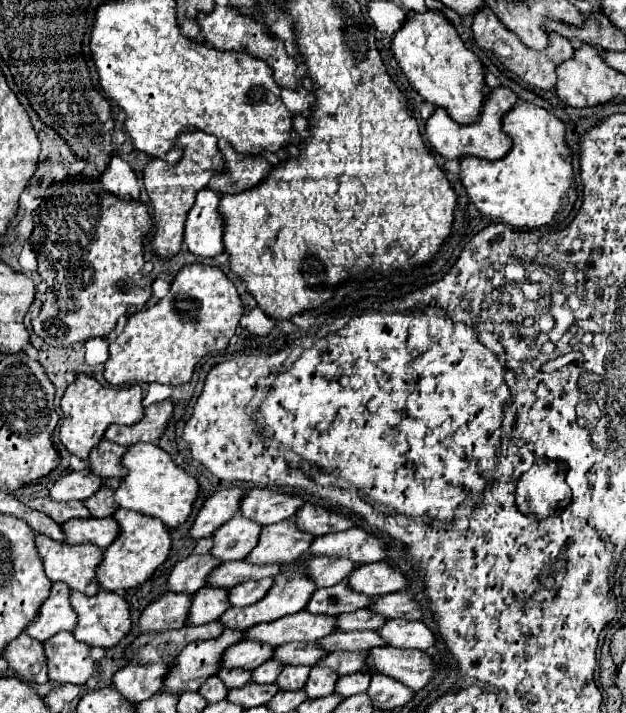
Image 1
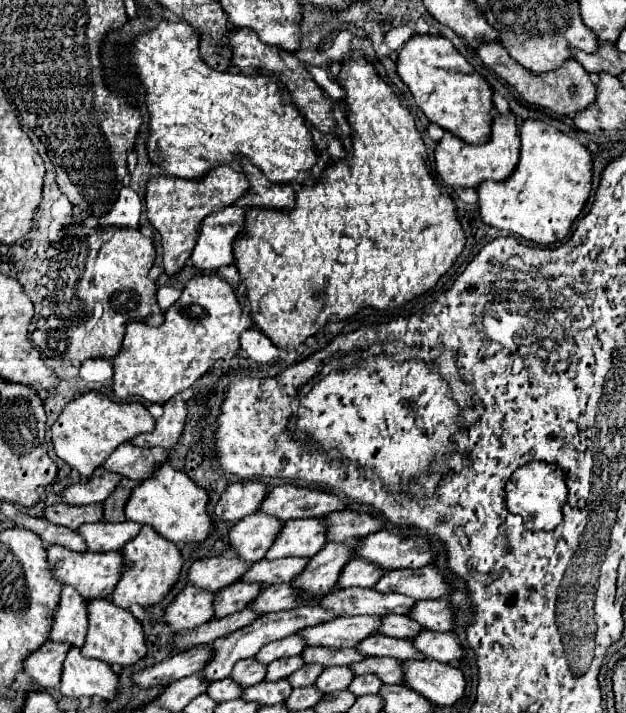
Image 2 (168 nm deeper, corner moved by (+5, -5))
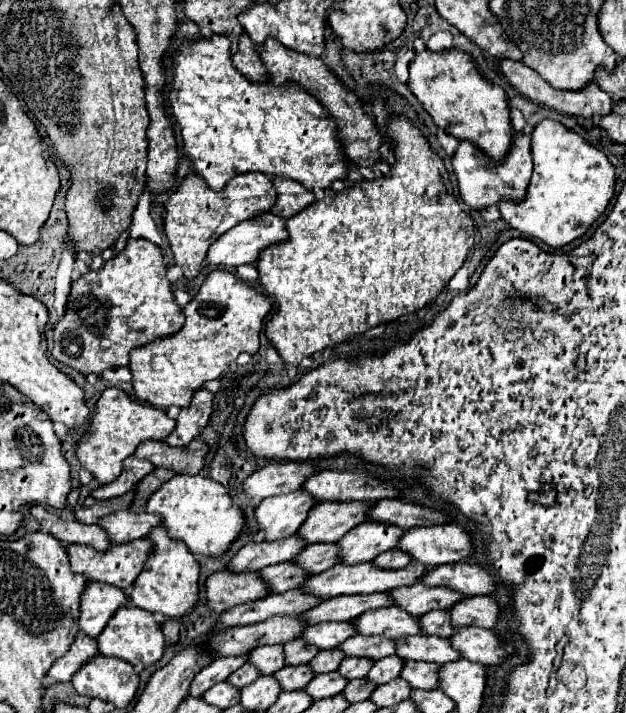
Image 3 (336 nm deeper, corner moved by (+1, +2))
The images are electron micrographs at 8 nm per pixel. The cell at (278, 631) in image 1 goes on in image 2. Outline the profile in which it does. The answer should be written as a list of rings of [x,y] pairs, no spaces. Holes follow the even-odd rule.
[[[336,617],[326,623],[302,629],[298,635],[310,645],[324,647],[354,647],[360,639],[376,633],[380,627],[380,617]]]

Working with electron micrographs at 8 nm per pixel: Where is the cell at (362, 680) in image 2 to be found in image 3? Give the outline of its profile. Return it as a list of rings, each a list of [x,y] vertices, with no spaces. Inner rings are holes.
[[[400,656],[382,658],[382,660],[374,662],[372,670],[368,672],[368,680],[372,680],[374,684],[390,682],[392,678],[398,678],[400,676],[402,668],[404,668],[404,660],[400,660]]]

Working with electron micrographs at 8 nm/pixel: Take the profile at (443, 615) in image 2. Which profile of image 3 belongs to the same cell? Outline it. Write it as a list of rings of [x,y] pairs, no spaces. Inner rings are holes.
[[[470,596],[464,598],[460,604],[450,608],[452,624],[456,628],[462,626],[480,626],[480,628],[494,628],[496,620],[500,618],[500,606],[492,596]]]

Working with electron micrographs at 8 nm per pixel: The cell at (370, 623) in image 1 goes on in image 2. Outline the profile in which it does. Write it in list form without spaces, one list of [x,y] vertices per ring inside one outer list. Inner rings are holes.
[[[384,615],[380,617],[380,633],[388,635],[388,637],[402,637],[408,639],[412,635],[416,635],[416,631],[420,631],[422,627],[418,623],[412,623],[412,619],[408,619],[406,615]]]

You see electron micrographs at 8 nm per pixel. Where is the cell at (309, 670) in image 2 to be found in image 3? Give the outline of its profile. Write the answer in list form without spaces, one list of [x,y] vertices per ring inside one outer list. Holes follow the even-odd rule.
[[[340,648],[320,650],[320,652],[314,656],[314,660],[310,662],[310,666],[312,666],[312,670],[314,670],[316,674],[334,672],[334,670],[338,670],[338,666],[340,666],[340,662],[344,660],[344,656],[346,656],[346,654],[344,654]]]

